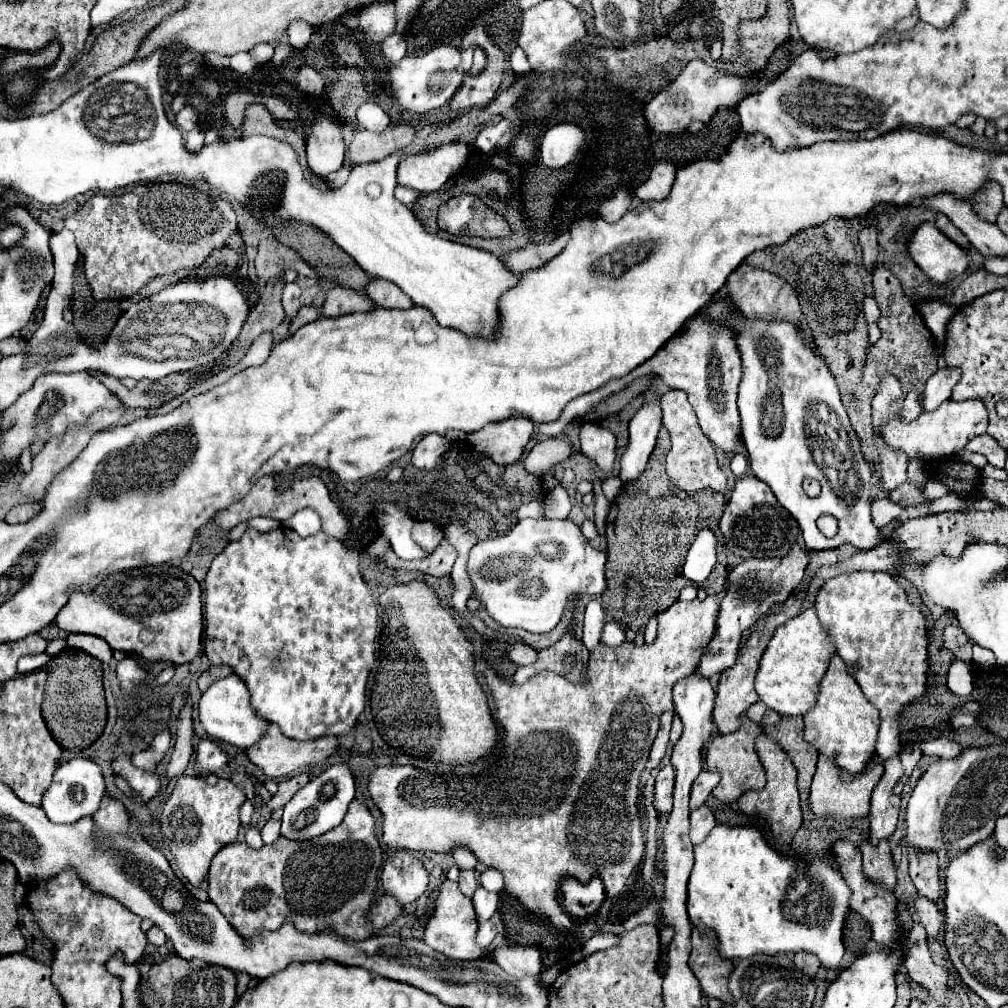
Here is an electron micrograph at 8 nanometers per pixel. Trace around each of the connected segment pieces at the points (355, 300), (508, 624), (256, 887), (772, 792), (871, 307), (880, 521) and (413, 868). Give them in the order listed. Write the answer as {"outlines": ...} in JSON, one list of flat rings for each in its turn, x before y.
{"outlines":[[[333,286,327,292,327,298,323,302,323,316,335,318,343,314,353,314,353,312,371,312,373,308,377,306,365,294,343,286]],[[523,518,511,532,477,542,475,548,471,548,469,552,467,572,471,572,469,580,473,588,473,598,497,624,505,628,523,628,535,634,547,634,559,624,559,618,569,598,585,596,585,594,601,596,607,590,607,582,603,574,605,560,607,560,605,552,595,550,581,534,577,524,569,520]],[[353,800,343,822,315,840,289,840,279,836,273,844,265,844,259,850,253,850,247,842,233,842,219,850,209,870,209,900,217,904,221,914,245,940,261,930,277,930,285,918,289,918,301,932,331,930,343,938,359,942,373,936,369,908,377,890,381,864,383,850,375,836,375,820,369,810,363,810,359,800]],[[761,732,757,736,755,750,761,758,761,764,765,766,767,784,761,790,743,792,743,796,737,800,737,804,745,814,763,818,769,824,777,842,791,844,795,832,799,830,799,826,803,822,803,814,801,814,801,806,799,806,799,792,797,792,797,770,795,770,791,758,787,756,787,752,773,738,769,738,765,732]],[[869,296,869,298,865,298,865,304,863,304,863,306,865,306,865,316,867,316,867,320,869,320,869,322,877,322,879,316,881,316,877,302]],[[889,498,875,500,875,502,871,504,871,510,873,510,873,522,875,522,879,528,885,528,887,524,893,524,893,522,901,516,901,512,903,512,903,508,901,508,899,504,891,502]],[[395,850,389,856,389,860,385,862,385,868,383,868,383,874,381,874,381,882,383,882,383,888,385,888,387,894,395,896,401,904,411,904,427,890,427,870,425,870,423,862,417,856,413,856,411,852]]]}

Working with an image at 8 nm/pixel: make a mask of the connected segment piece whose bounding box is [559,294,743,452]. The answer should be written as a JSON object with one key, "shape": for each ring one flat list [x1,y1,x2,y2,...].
{"shape":[[715,294,713,300,699,310,699,314,689,322,687,328,683,328,677,336,669,340,667,346,663,346,651,360,635,368,631,376,625,376,623,380,613,380,613,384,605,384,603,388,591,392,589,396,575,398,571,404,561,414,561,424,569,424,573,418,583,418,589,414,593,406,597,406,601,400,607,396,619,392,623,386,627,386,631,380,637,376,645,374,657,374,663,378,663,382,669,388,679,388,685,390,689,396,689,402,699,418,699,426,703,434,721,450,731,452,735,448,735,442,739,440,741,434,741,422,739,422,739,412,737,412,737,386,741,380,741,356,739,356,739,346,737,346,737,332,731,324,715,322,709,316,709,306,719,302,719,300,729,300,727,294]]}

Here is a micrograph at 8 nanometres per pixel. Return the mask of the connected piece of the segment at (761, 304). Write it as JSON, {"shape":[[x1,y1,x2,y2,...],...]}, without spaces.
{"shape":[[741,264,735,272,731,272,731,276,727,278,727,290,731,294,731,298,735,298,737,302,737,308,741,310,741,314,747,318,747,320,769,320,769,322,789,322,789,324,795,324,803,336,803,342,815,352,819,352,817,344,815,344,815,338,813,338,813,332,811,328,807,326,807,320,805,320,805,314,801,312,801,306,799,306,799,300,797,300,797,294,795,290,791,288,791,284,787,284,783,278,771,274,771,272,765,272,765,270,759,270,759,268,753,268,749,264]]}

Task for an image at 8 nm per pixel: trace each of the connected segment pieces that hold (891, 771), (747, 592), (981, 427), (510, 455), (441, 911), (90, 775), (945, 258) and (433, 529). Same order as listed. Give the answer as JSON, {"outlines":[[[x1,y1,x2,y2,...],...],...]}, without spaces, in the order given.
{"outlines":[[[895,756,895,758,885,760,883,766,885,766,885,772,871,794,869,820,871,820,871,840,873,842,881,838,889,838,895,832,899,810,901,810,901,798,893,792,893,788,905,772,903,764,899,756]],[[797,544,789,550,787,556,783,558,767,558,767,560,743,560,729,572,729,588,727,594,721,602,721,612,719,612,719,630,715,632,715,640,711,640,707,652,703,654,703,660,699,662,697,670,705,674,707,678,731,668,737,660,737,650,741,642,743,630,753,626,761,614,769,610,773,602,783,602,787,596,799,586,803,580,803,570,807,566,809,558,807,552,801,550]],[[945,400,937,410,933,412,921,412,919,418,907,422,901,414,895,414,883,424,881,438,883,442,893,448,907,454,907,458,921,458,921,460,933,460,933,458,949,458,957,450,965,448,965,442,971,436,985,434,987,430,987,408,981,400]],[[527,418,505,420,503,424,489,424,487,428,467,434,467,442,477,450,493,458,495,464,513,464,521,458,525,444,533,436,535,424]],[[443,880,441,884,441,894,435,902,435,912,429,920,429,924,425,926,425,944,429,944,433,950,445,954,447,958,455,958,455,960,477,960,481,956,485,956,485,948,481,948,475,942,475,930,477,930,477,916,471,901,471,898,463,896,457,882,451,880]],[[73,758,55,770,53,782,47,788,41,806,55,824,73,824,83,816,91,816,93,812,97,812,103,794,105,794,105,782,101,768,93,760]],[[925,222,917,228,909,242,909,252,915,264,935,282,949,282,971,264,971,252,943,236,935,222]],[[415,522,413,526,413,540,427,552,433,554,435,548,441,544,443,540,443,532,441,528,437,528,433,522]]]}

